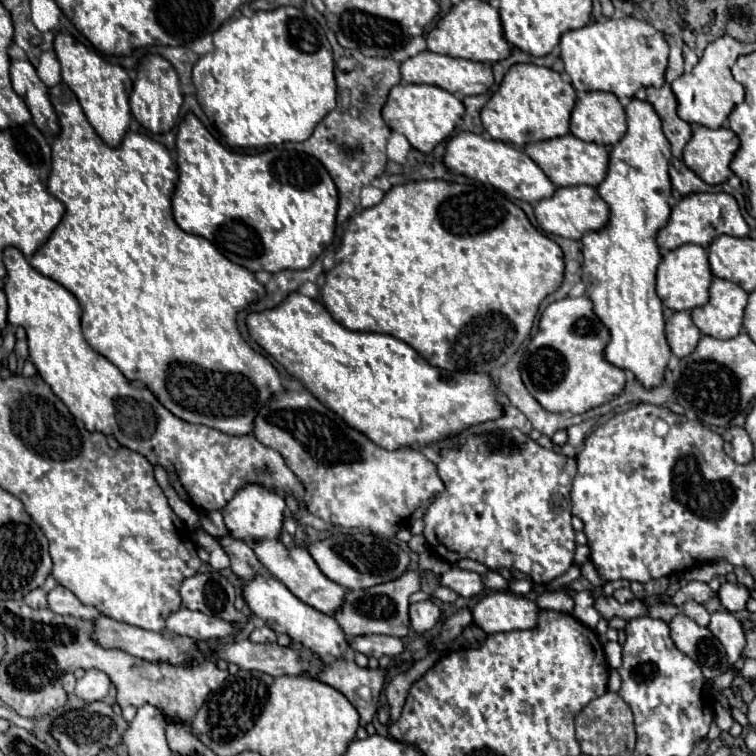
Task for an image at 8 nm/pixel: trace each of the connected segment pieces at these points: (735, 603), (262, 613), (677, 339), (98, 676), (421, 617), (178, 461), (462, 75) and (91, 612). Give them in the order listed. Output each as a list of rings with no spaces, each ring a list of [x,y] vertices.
[[[725,581],[725,583],[721,583],[721,587],[717,591],[717,597],[719,597],[721,605],[727,611],[735,613],[735,611],[745,609],[745,603],[749,599],[749,589],[743,587],[743,585],[739,585],[739,583],[727,583]]]
[[[257,573],[247,583],[243,583],[243,599],[245,599],[247,607],[251,609],[251,613],[257,615],[259,619],[263,619],[267,623],[267,627],[273,627],[273,631],[277,631],[277,633],[287,633],[293,641],[301,643],[303,647],[311,649],[313,653],[317,653],[321,657],[325,657],[325,655],[341,657],[349,649],[345,633],[341,631],[341,627],[337,627],[337,621],[333,617],[329,617],[329,615],[313,609],[311,605],[303,603],[301,599],[297,599],[279,579],[275,579],[269,573],[263,573],[263,575]]]
[[[681,311],[681,313],[673,313],[665,321],[665,335],[673,355],[685,357],[697,347],[701,331],[691,321],[691,315],[687,311]]]
[[[89,669],[81,679],[77,679],[75,695],[85,703],[93,703],[93,701],[105,699],[109,693],[109,687],[111,687],[111,681],[103,671]]]
[[[419,601],[419,603],[415,603],[415,605],[409,607],[411,629],[415,633],[431,631],[437,625],[439,615],[441,615],[441,609],[435,603],[431,603],[431,601]]]
[[[7,245],[3,249],[3,263],[7,269],[5,289],[3,289],[7,295],[7,303],[9,303],[7,321],[11,325],[25,327],[27,345],[29,345],[29,359],[37,367],[39,377],[67,405],[67,409],[77,419],[81,419],[85,423],[87,431],[115,435],[121,445],[129,447],[133,451],[141,451],[141,455],[145,455],[149,459],[149,463],[161,463],[167,469],[169,479],[171,479],[175,491],[179,493],[179,497],[195,509],[211,511],[211,509],[225,507],[225,503],[235,495],[235,491],[251,481],[261,483],[275,493],[289,491],[303,505],[303,501],[301,501],[303,487],[301,487],[301,483],[297,483],[297,477],[289,471],[283,457],[275,449],[265,447],[251,433],[241,435],[241,437],[231,437],[231,435],[225,435],[217,429],[211,429],[205,425],[191,425],[191,423],[185,423],[179,417],[175,417],[171,411],[167,411],[155,399],[155,395],[149,389],[137,389],[137,387],[129,385],[125,375],[107,357],[103,357],[101,353],[97,353],[95,349],[91,349],[87,345],[87,341],[83,339],[83,333],[81,333],[81,305],[77,303],[73,293],[69,293],[57,281],[35,271],[17,247]]]
[[[423,51],[415,57],[409,57],[407,61],[401,63],[401,77],[405,83],[427,83],[441,87],[457,97],[467,97],[467,95],[479,95],[485,93],[493,85],[493,73],[491,73],[491,63],[477,63],[469,59],[455,59],[455,57],[445,57],[437,55],[431,51]]]
[[[57,585],[53,591],[49,591],[47,601],[49,601],[49,609],[59,615],[71,615],[79,619],[95,619],[99,615],[95,607],[89,607],[77,601],[77,597],[63,585]]]

